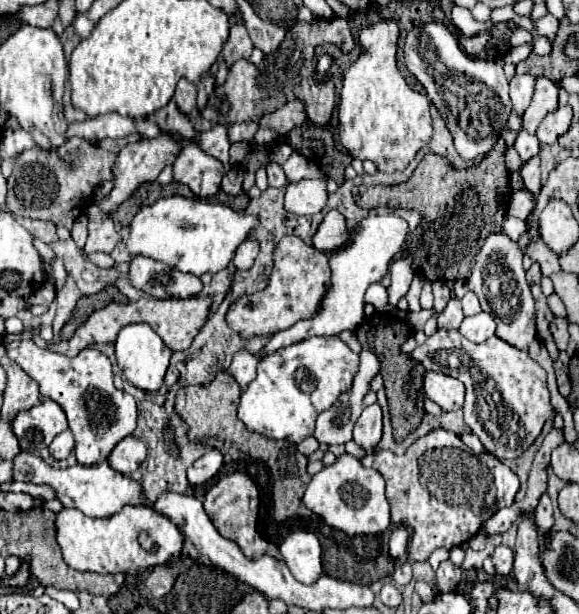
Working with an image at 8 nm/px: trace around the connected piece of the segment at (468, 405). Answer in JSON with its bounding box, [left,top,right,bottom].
[410,331,554,459]

